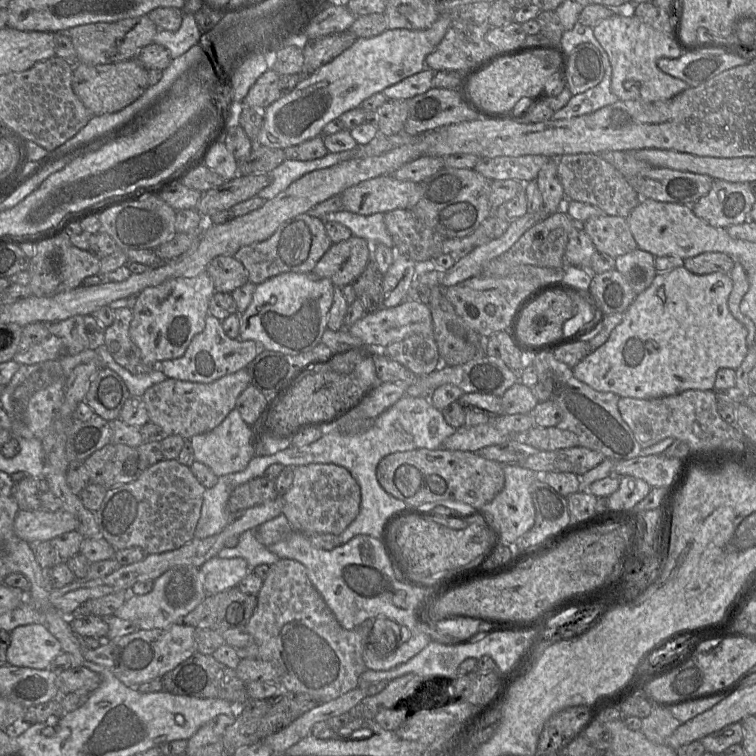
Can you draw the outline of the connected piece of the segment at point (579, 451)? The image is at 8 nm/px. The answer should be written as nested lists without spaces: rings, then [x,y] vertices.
[[[576,446],[556,451],[555,471],[582,476],[600,464],[606,457],[597,451]]]

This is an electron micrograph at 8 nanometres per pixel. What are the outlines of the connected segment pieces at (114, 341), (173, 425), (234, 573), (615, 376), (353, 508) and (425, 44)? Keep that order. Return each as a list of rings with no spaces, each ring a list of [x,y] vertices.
[[[128,307],[114,310],[113,323],[104,330],[104,347],[114,361],[133,375],[147,374],[155,365],[146,364],[139,348],[129,336],[132,311]]]
[[[247,368],[219,378],[211,383],[197,383],[166,378],[164,381],[148,388],[142,396],[146,405],[149,421],[160,426],[165,434],[180,435],[184,439],[213,430],[220,425],[227,415],[235,408],[237,398],[250,385]]]
[[[215,556],[201,567],[202,583],[207,595],[213,595],[237,587],[250,568],[241,557],[220,558]]]
[[[684,266],[675,267],[671,271],[657,273],[650,287],[636,295],[631,305],[623,313],[623,320],[614,328],[608,340],[572,368],[575,378],[589,385],[594,390],[611,392],[619,397],[630,397],[636,399],[662,398],[677,395],[686,390],[713,390],[718,370],[721,368],[738,369],[748,352],[748,330],[732,315],[728,307],[728,299],[732,289],[733,281],[730,274],[715,272],[711,274],[698,275],[691,273]]]
[[[336,464],[295,466],[293,483],[281,496],[282,513],[292,528],[304,535],[342,534],[357,517],[361,503],[359,484],[347,469]]]
[[[440,13],[439,18],[425,30],[388,28],[374,37],[357,38],[348,49],[315,72],[303,76],[290,93],[282,95],[264,109],[264,122],[256,144],[285,149],[322,135],[324,126],[344,112],[360,107],[362,102],[373,94],[383,92],[385,88],[424,70],[426,57],[442,41],[452,20],[452,14]]]

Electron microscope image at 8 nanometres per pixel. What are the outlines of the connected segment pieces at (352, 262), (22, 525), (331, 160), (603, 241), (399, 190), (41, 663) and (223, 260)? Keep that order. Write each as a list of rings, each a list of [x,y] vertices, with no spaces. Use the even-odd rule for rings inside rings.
[[[352,235],[345,241],[333,243],[313,273],[342,288],[352,284],[370,261],[374,261],[374,247],[367,240]]]
[[[18,510],[14,519],[14,532],[22,540],[35,545],[50,541],[64,533],[78,531],[79,521],[69,512],[62,510],[33,511]]]
[[[357,144],[357,146],[350,150],[339,153],[328,152],[322,158],[309,161],[285,159],[280,165],[268,173],[271,178],[271,183],[263,188],[257,196],[265,200],[272,199],[284,191],[292,182],[309,172],[329,168],[349,159],[359,158],[363,156],[363,152],[360,151],[363,146],[364,145]]]
[[[603,215],[592,217],[582,225],[597,251],[613,258],[638,248],[626,218]]]
[[[387,174],[362,181],[346,189],[340,196],[344,210],[364,216],[385,214],[396,209],[412,209],[419,199],[419,184],[401,181],[392,174]]]
[[[43,623],[18,626],[10,632],[10,645],[7,649],[7,664],[32,669],[49,669],[49,664],[62,652],[60,642]]]
[[[220,255],[211,260],[206,268],[215,292],[232,293],[248,282],[248,274],[241,262],[234,256]]]

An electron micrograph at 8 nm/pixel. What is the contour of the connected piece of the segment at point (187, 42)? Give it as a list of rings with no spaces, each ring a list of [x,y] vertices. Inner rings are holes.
[[[183,12],[180,28],[174,32],[157,29],[153,43],[165,47],[169,51],[171,59],[175,59],[187,52],[192,46],[198,44],[201,36],[202,32],[194,14]]]

